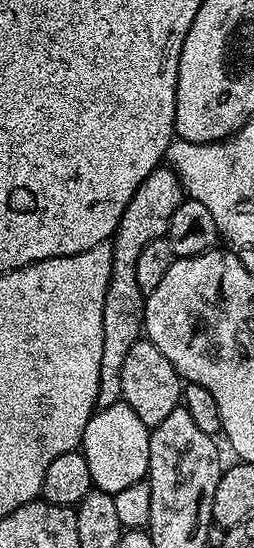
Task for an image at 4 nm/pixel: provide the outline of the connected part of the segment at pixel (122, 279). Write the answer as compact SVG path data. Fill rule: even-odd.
M158 167L143 179L143 183L135 191L131 203L123 211L123 219L119 219L117 231L111 238L113 258L111 259L111 275L107 295L103 303L103 359L99 375L98 406L115 404L121 400L121 368L123 359L127 359L127 351L142 340L145 331L145 299L139 287L139 279L135 279L135 265L139 263L139 255L155 239L165 237L169 232L171 217L181 206L183 200L183 184L173 167Z

